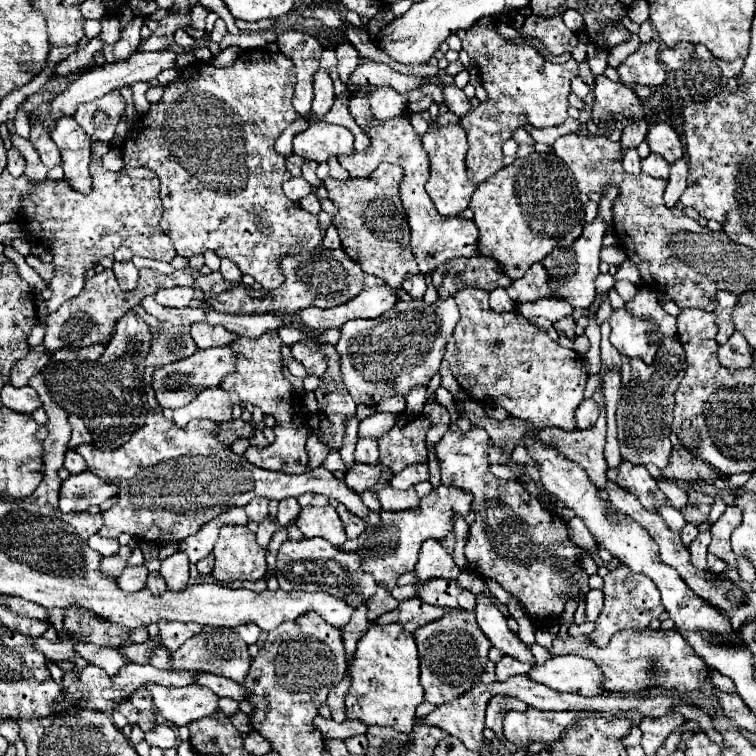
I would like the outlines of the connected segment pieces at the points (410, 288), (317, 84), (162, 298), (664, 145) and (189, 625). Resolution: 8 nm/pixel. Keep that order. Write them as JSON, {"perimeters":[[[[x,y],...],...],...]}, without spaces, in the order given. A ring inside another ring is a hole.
{"perimeters":[[[[422,274],[412,276],[410,280],[406,280],[406,282],[402,284],[402,290],[408,292],[412,298],[422,300],[424,294],[426,294],[426,280],[424,280],[424,276],[422,276]]],[[[320,68],[314,74],[314,102],[312,102],[312,112],[318,116],[324,116],[330,112],[332,102],[334,102],[334,90],[332,90],[332,78],[326,68]]],[[[174,286],[174,288],[162,288],[156,292],[156,302],[162,306],[172,306],[172,308],[182,308],[188,306],[190,300],[194,298],[194,290],[190,286]]],[[[666,122],[650,126],[650,130],[646,134],[646,142],[648,142],[650,150],[654,154],[662,156],[668,164],[674,164],[676,160],[680,160],[684,156],[684,146],[682,146],[676,130],[672,126],[668,126]]],[[[160,622],[158,626],[160,626],[160,640],[170,652],[178,650],[188,638],[202,632],[202,624],[196,622],[172,622],[172,624]]]]}

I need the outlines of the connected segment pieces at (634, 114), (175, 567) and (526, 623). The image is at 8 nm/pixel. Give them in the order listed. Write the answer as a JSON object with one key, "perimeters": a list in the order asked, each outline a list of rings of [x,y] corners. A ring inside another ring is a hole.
{"perimeters":[[[[598,76],[596,86],[598,86],[598,94],[596,94],[596,102],[592,108],[594,120],[606,116],[608,112],[622,114],[626,120],[642,120],[644,118],[644,106],[640,104],[640,100],[632,88],[628,88],[620,82],[612,82],[606,76]],[[604,86],[608,88],[606,94],[604,94]]],[[[174,552],[166,560],[162,560],[160,574],[164,576],[170,590],[184,590],[188,586],[190,582],[188,566],[190,566],[190,560],[184,552]]],[[[520,618],[518,626],[520,626],[518,638],[524,640],[526,644],[534,644],[534,624],[532,624],[532,620],[530,618]]]]}

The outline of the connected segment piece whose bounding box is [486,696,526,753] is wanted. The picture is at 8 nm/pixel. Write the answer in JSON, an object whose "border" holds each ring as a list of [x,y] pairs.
{"border":[[[494,696],[490,702],[488,702],[488,708],[486,708],[486,728],[490,728],[496,738],[510,750],[511,753],[514,753],[516,746],[512,742],[508,742],[502,734],[502,720],[504,720],[504,714],[510,712],[510,710],[526,710],[526,704],[510,698],[510,696]]]}

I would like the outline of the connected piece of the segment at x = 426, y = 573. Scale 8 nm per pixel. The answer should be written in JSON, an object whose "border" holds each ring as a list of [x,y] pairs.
{"border":[[[426,540],[420,548],[420,558],[416,564],[416,594],[420,588],[432,580],[432,578],[446,578],[446,580],[456,580],[460,576],[460,568],[454,564],[452,556],[442,548],[440,542],[436,540]]]}

